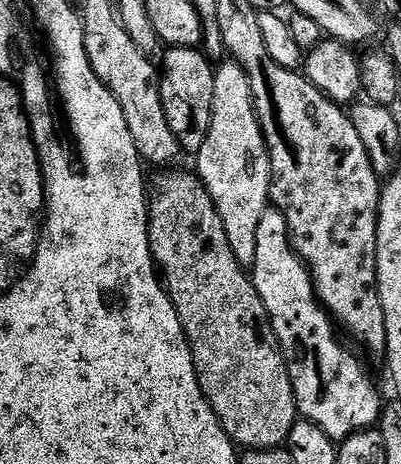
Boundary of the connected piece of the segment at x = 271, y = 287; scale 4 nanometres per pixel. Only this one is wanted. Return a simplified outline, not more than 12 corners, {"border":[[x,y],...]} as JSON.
{"border":[[288,220],[258,223],[250,276],[299,416],[335,443],[380,393],[336,338]]}

